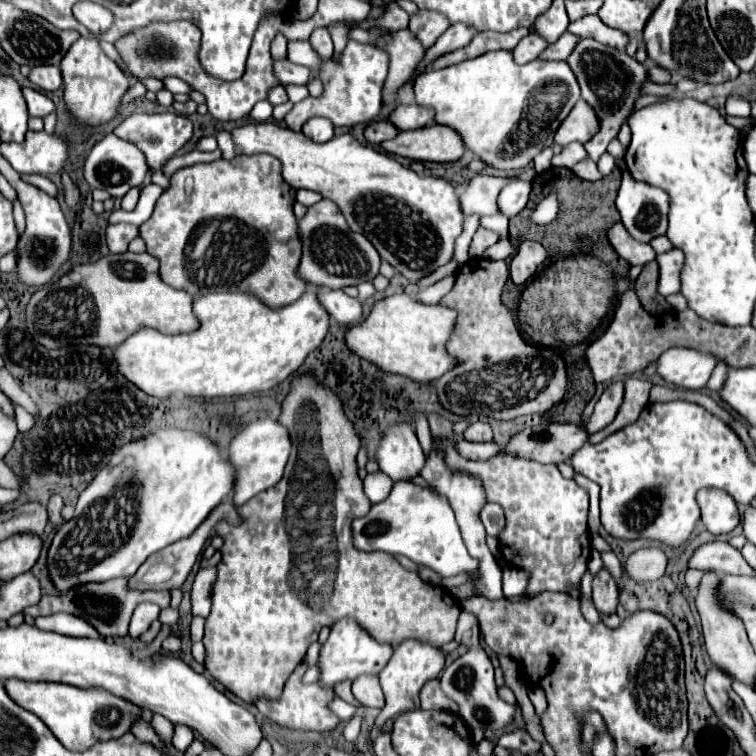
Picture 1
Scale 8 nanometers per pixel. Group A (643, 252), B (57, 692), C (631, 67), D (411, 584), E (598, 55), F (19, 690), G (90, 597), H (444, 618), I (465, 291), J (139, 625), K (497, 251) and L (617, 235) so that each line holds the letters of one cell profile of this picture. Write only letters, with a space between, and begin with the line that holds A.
A L
B F
C E
D H
G
I
J
K

